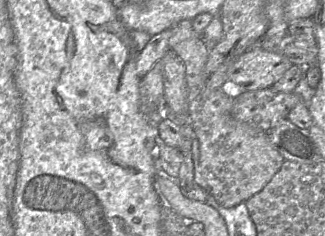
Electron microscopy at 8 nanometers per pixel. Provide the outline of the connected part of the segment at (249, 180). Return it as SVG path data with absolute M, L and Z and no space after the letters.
M183 20L167 30L171 30L169 38L170 50L178 55L185 67L188 89L188 115L194 135L199 143L200 166L208 184L208 193L219 205L225 208L234 207L242 202L246 202L253 195L261 191L279 171L284 158L272 144L265 131L240 122L232 116L233 97L227 94L223 88L215 90L206 88L207 74L205 72L205 64L209 48L201 36L193 30L191 20Z

